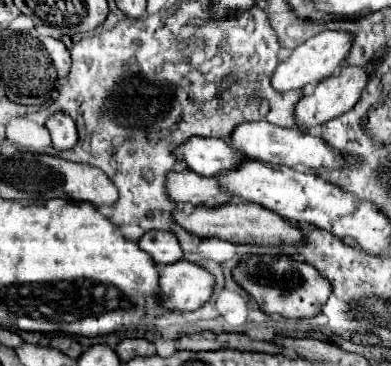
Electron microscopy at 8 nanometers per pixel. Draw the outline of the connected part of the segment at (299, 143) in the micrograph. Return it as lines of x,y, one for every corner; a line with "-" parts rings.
266,120
238,124
238,128
234,128
234,132
230,134
230,146
236,148
238,152
242,152
246,158
260,160
266,164
284,164
284,166
298,166
298,168
302,166
302,168
310,168
310,170
318,170
324,166
336,168
336,166
346,164
344,156
340,156
336,150
332,150
328,144
324,144
322,138
300,132
296,128
280,128

